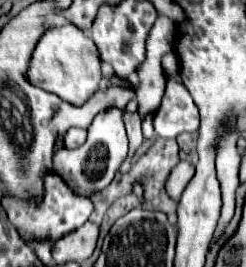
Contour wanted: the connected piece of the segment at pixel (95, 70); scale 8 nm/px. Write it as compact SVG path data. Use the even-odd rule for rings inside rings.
M65 23L61 27L53 27L43 33L39 39L27 75L31 83L41 87L43 91L55 93L57 97L65 99L73 105L83 105L95 91L101 81L101 67L99 67L99 53L93 39L73 23Z

